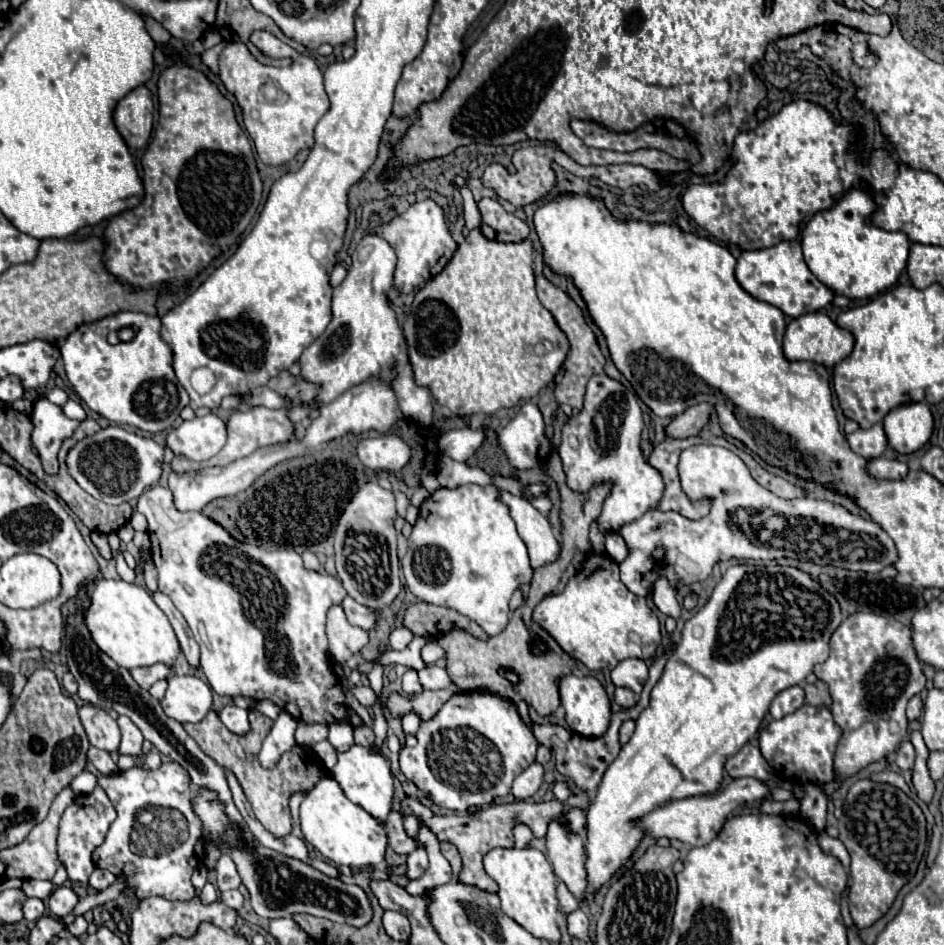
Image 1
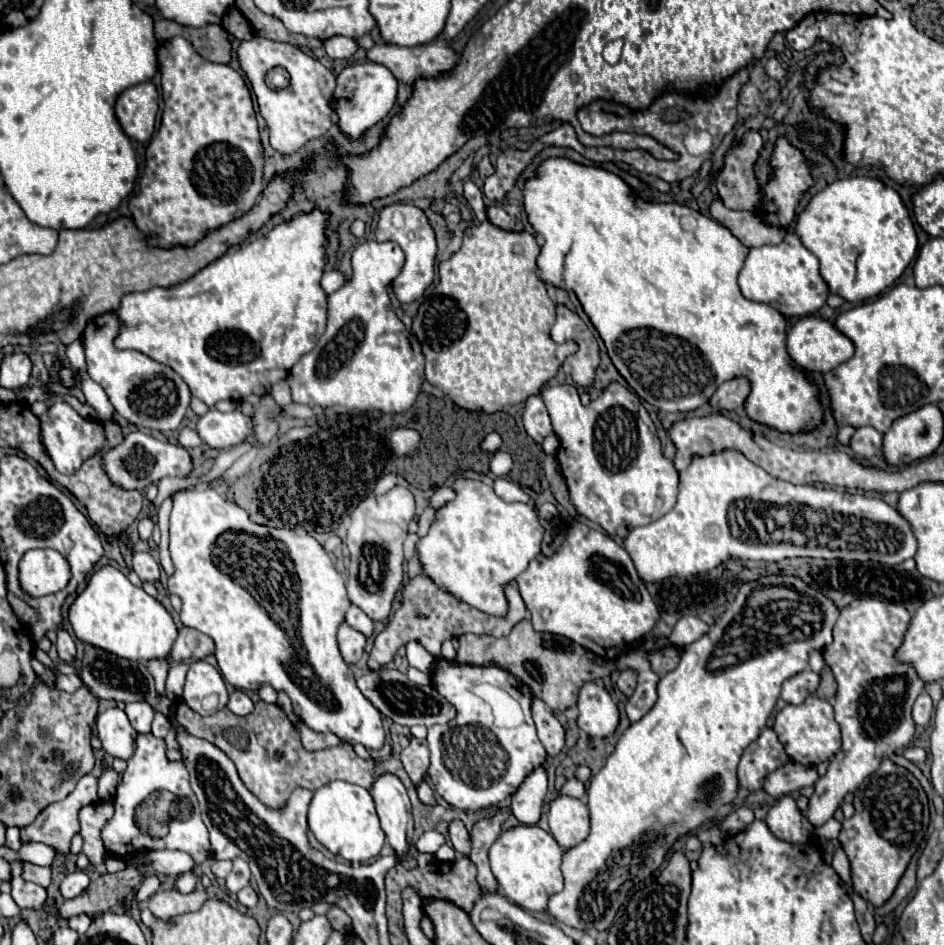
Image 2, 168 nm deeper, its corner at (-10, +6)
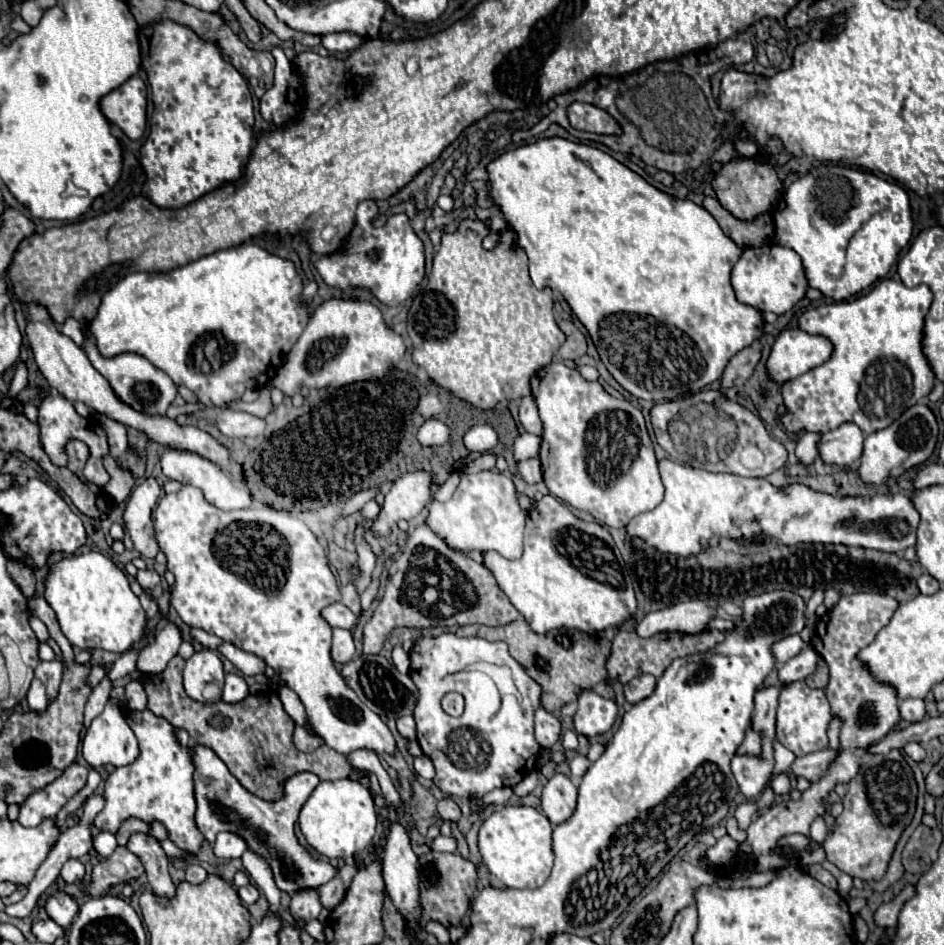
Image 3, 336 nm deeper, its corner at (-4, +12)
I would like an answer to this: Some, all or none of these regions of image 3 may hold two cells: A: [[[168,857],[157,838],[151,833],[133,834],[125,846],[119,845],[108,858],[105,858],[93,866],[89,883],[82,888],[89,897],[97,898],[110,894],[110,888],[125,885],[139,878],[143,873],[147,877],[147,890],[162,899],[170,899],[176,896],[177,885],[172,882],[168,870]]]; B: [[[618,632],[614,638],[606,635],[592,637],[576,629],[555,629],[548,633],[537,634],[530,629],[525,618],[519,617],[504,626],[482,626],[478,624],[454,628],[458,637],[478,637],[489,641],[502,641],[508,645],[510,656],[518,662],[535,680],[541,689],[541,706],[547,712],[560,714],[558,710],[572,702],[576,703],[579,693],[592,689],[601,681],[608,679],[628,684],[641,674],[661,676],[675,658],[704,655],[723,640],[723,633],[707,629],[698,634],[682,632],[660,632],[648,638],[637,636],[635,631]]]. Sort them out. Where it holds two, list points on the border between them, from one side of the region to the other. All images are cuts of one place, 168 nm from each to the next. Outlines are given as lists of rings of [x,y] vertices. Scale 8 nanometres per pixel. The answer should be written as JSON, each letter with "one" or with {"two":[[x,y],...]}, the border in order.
{"A":{"two":[[125,844],[141,862],[145,872]]},"B":{"two":[[610,638],[610,653],[605,662],[605,670],[609,678]]}}

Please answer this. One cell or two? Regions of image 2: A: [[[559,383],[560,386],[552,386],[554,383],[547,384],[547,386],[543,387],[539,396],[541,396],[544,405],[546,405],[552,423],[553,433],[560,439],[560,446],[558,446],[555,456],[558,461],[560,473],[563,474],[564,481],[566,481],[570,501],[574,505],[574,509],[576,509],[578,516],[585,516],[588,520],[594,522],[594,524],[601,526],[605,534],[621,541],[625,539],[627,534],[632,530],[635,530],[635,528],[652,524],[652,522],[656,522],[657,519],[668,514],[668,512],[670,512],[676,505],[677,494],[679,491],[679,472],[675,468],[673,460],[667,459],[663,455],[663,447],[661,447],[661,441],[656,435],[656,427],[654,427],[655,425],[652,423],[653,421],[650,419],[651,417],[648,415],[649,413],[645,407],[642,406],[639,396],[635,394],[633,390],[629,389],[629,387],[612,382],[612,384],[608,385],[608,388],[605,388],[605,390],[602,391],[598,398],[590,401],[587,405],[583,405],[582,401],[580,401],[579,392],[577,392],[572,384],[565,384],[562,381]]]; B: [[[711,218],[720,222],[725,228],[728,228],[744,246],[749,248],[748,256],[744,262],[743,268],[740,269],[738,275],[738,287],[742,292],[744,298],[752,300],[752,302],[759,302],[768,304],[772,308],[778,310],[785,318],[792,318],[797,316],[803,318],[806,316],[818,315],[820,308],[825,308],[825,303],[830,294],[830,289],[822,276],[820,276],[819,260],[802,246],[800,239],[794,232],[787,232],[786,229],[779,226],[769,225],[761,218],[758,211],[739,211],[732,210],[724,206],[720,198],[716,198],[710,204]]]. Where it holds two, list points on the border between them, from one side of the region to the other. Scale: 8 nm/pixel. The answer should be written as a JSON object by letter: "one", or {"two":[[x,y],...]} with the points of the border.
{"A":"one","B":{"two":[[787,232],[778,243],[757,245],[749,248]]}}

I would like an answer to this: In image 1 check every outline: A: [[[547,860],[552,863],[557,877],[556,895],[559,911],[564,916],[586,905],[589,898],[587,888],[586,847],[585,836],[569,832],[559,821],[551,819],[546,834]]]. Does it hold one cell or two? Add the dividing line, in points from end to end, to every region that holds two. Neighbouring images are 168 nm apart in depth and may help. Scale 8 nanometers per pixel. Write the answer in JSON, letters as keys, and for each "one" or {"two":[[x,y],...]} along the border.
{"A":{"two":[[558,882],[560,880],[573,895],[586,902]]}}

